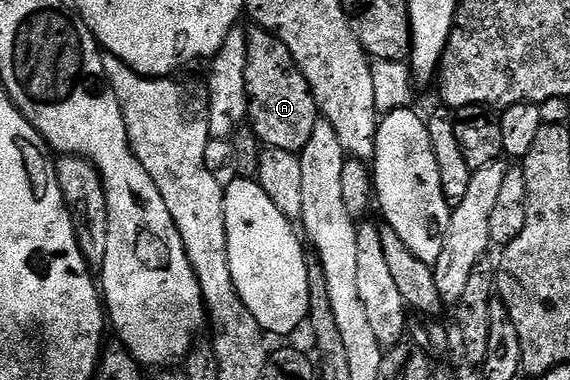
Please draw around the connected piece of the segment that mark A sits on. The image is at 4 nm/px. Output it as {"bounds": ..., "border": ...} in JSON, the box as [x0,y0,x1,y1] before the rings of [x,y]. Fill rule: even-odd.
{"bounds":[244,28,320,154],"border":[[[251,28],[246,34],[248,63],[244,83],[248,95],[248,125],[268,149],[301,154],[312,139],[312,131],[320,120],[318,104],[314,102],[308,79],[300,71],[288,47],[267,29]]]}

